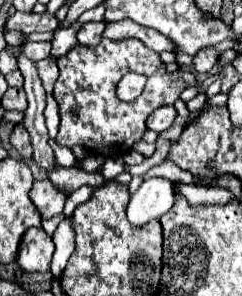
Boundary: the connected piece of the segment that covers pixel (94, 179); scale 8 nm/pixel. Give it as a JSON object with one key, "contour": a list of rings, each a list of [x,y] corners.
{"contour":[[[57,167],[57,171],[49,173],[49,179],[55,187],[59,187],[65,195],[71,195],[81,185],[99,187],[105,183],[105,177],[101,173],[87,173],[79,167]]]}

